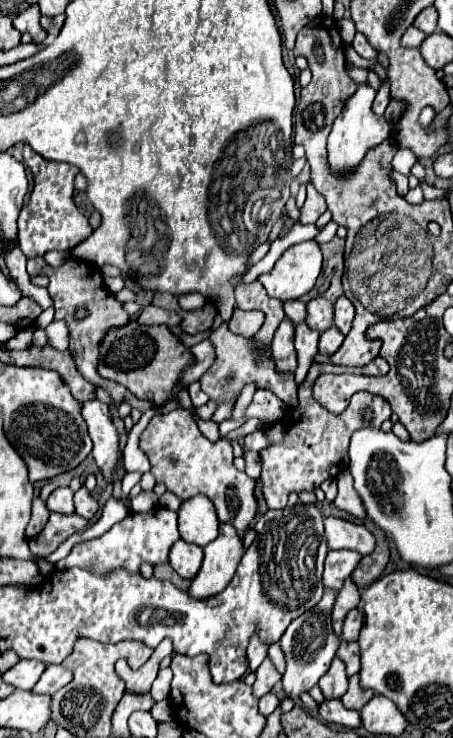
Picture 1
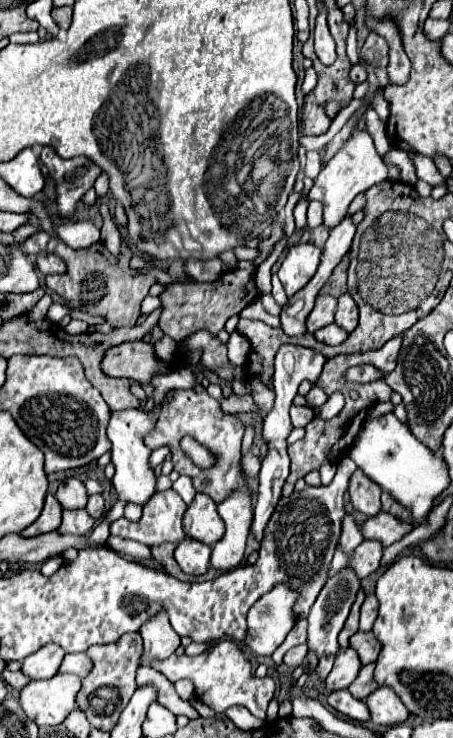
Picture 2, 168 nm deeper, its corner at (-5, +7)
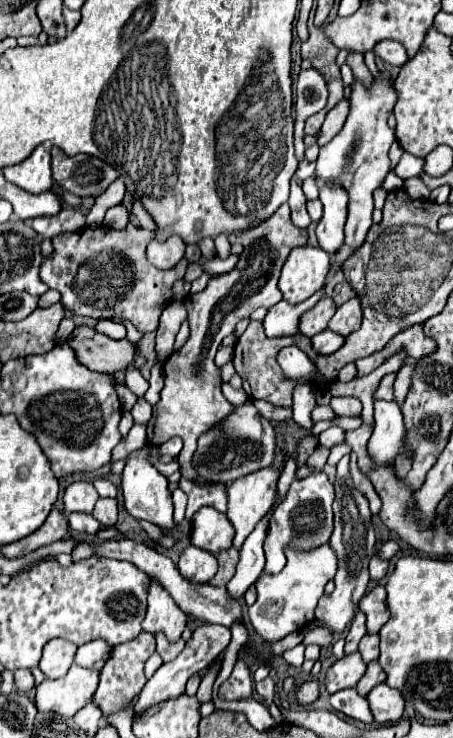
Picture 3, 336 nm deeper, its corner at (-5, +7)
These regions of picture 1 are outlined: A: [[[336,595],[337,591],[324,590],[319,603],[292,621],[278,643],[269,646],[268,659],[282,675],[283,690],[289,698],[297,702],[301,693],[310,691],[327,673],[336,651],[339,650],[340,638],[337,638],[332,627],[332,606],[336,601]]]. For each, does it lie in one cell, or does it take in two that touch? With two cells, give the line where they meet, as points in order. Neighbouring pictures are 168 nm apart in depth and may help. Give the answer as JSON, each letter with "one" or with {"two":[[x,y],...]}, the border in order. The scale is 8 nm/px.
{"A":{"two":[[278,641],[285,659],[285,669],[282,675]]}}

